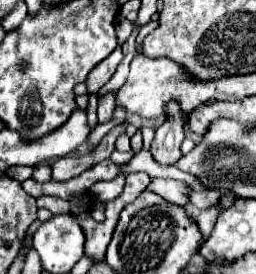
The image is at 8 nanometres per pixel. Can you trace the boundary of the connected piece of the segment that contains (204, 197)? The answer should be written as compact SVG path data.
M194 191L190 193L188 201L196 207L196 209L208 209L210 205L216 205L220 201L220 193L218 191Z

